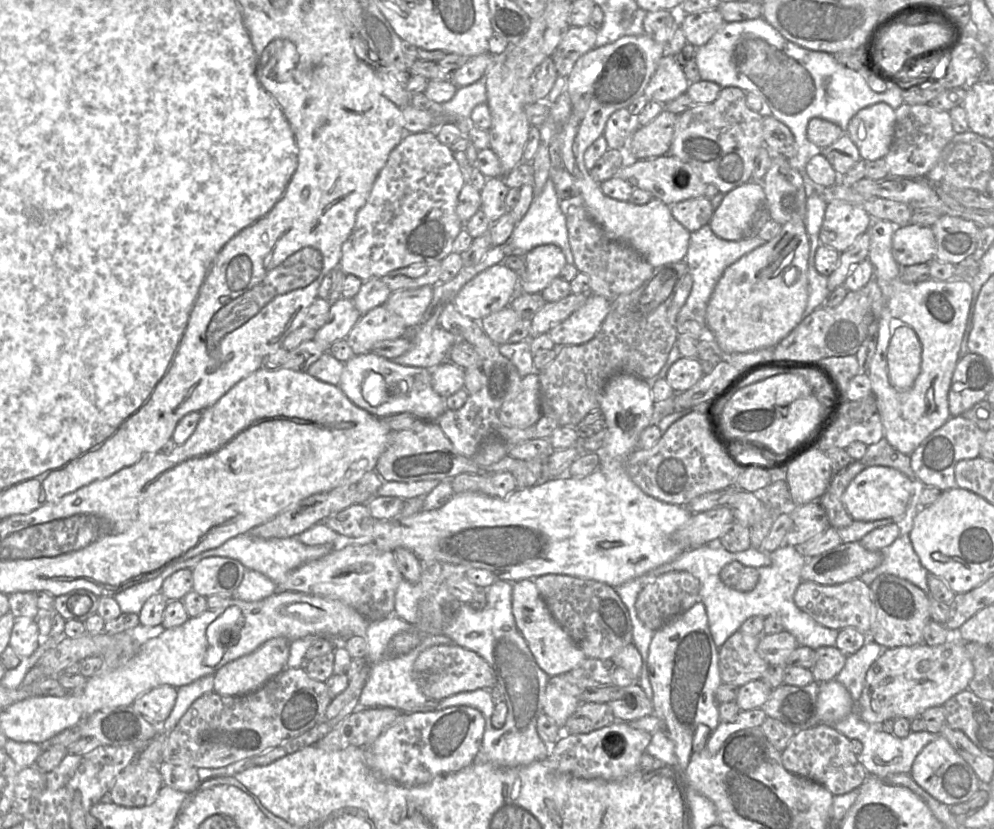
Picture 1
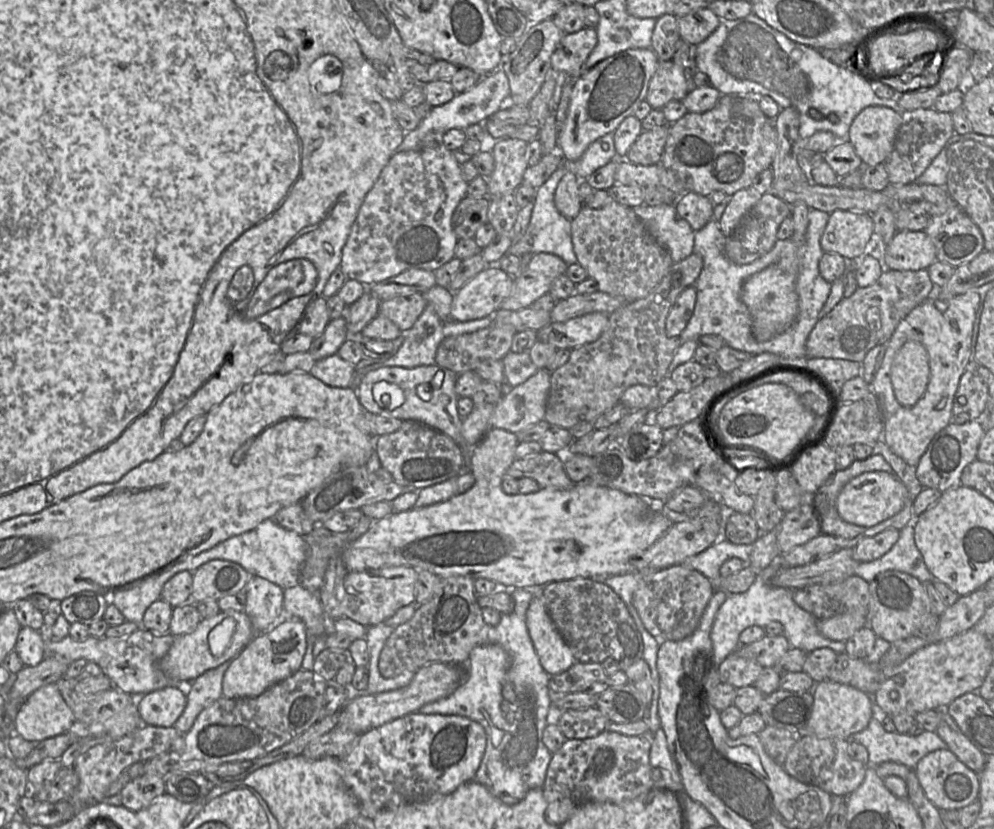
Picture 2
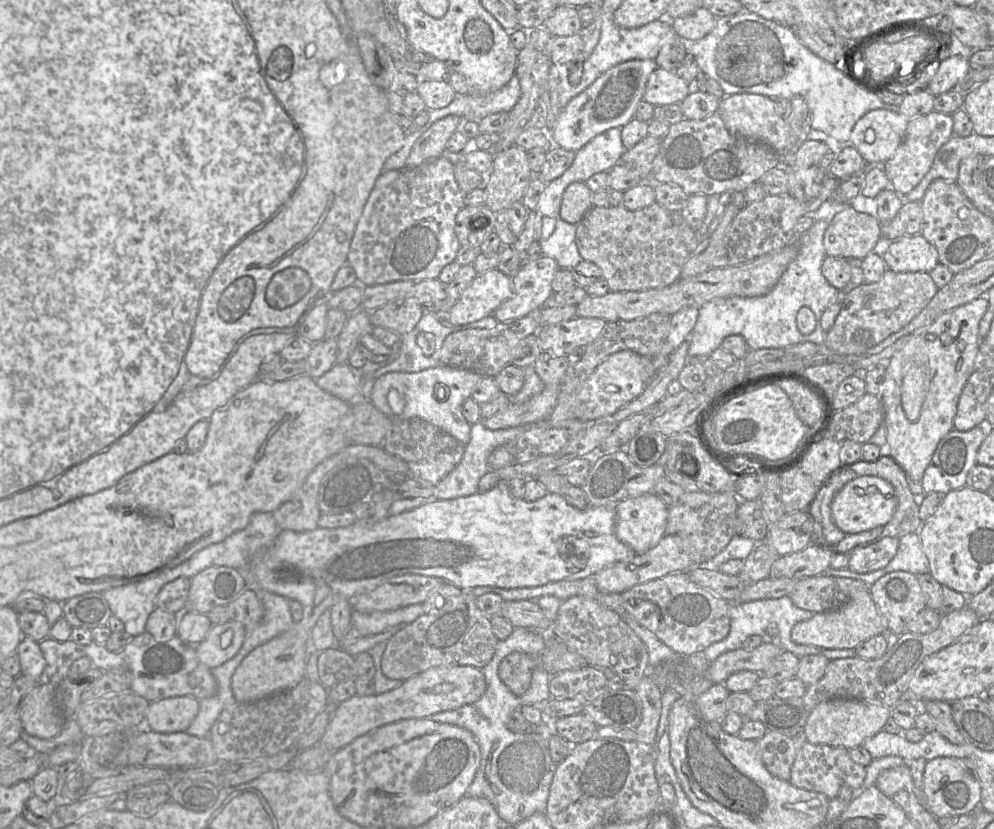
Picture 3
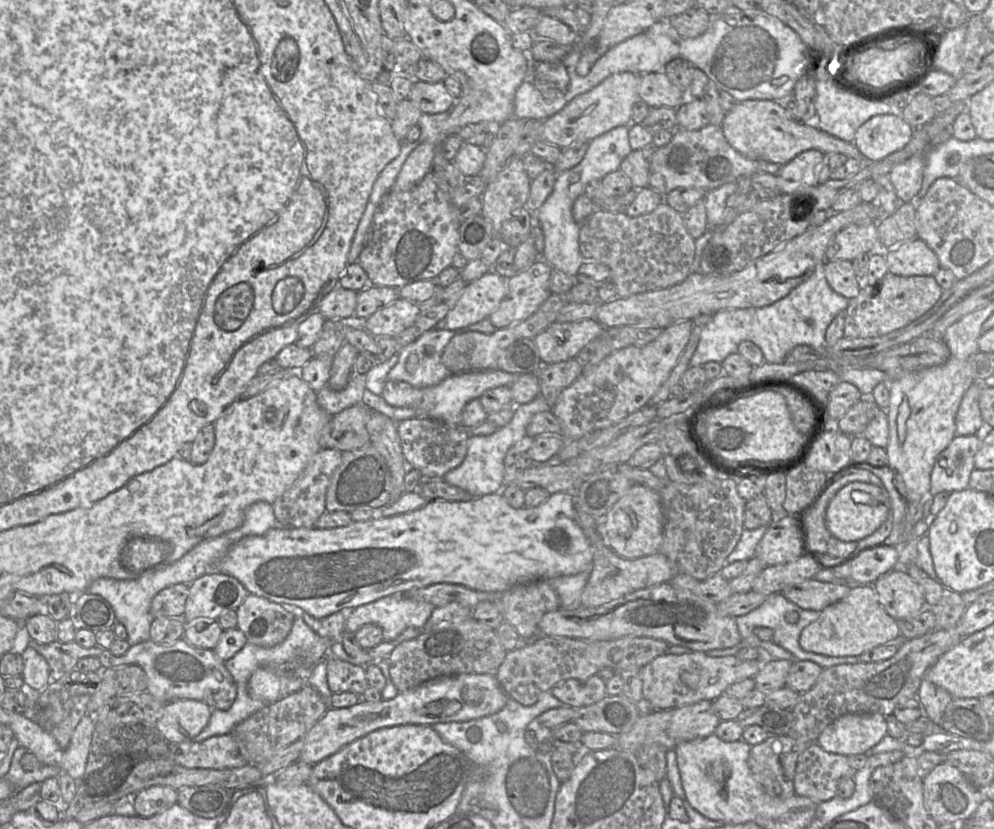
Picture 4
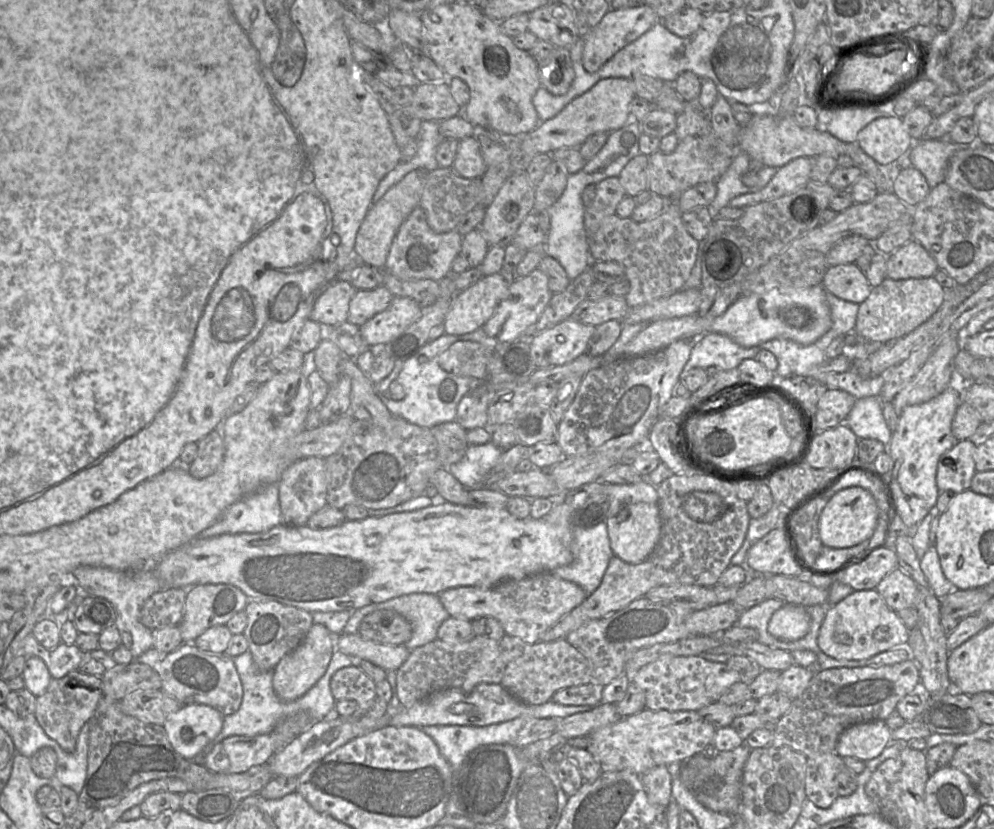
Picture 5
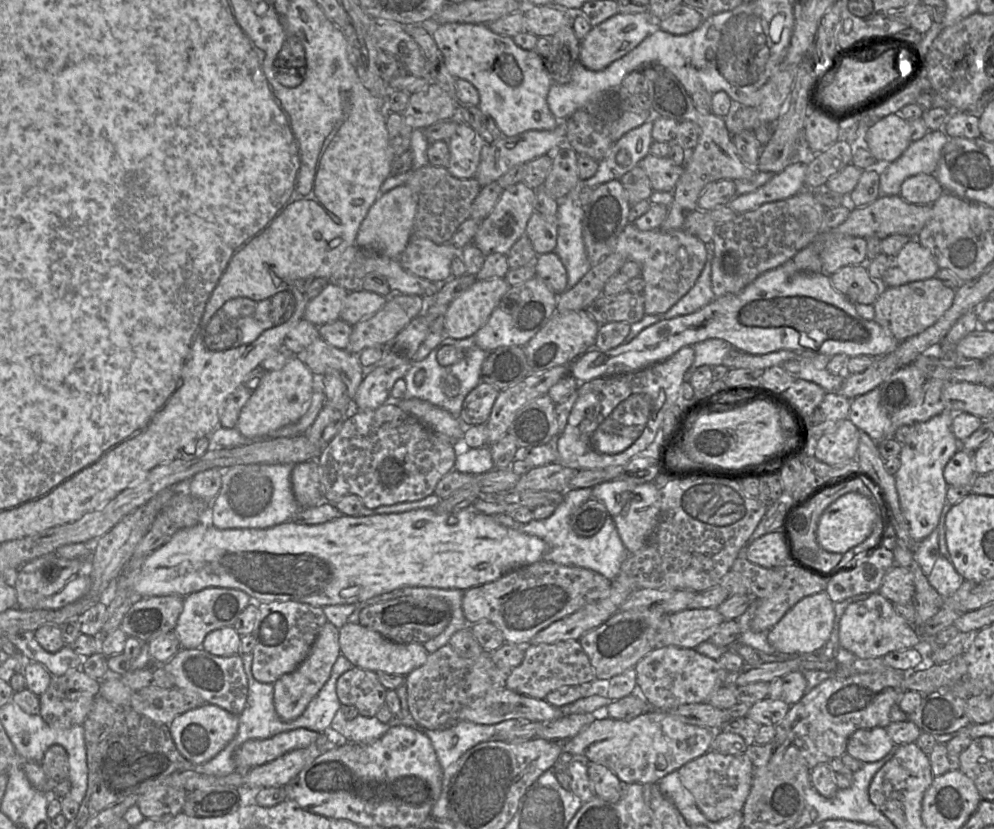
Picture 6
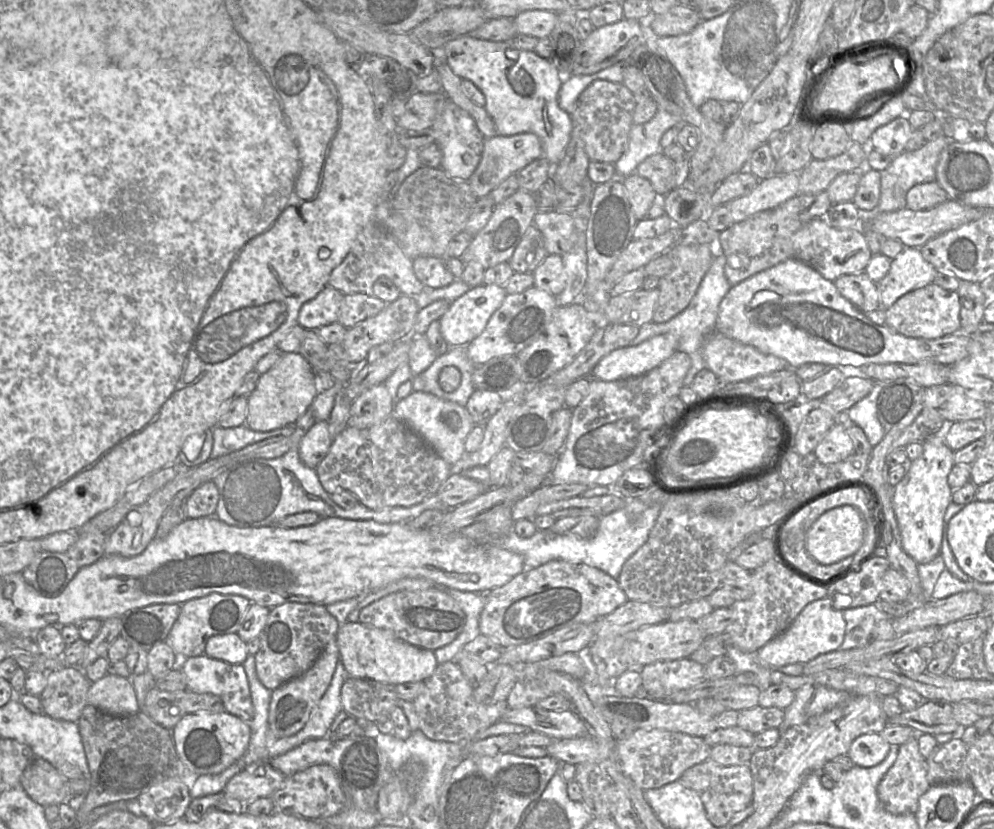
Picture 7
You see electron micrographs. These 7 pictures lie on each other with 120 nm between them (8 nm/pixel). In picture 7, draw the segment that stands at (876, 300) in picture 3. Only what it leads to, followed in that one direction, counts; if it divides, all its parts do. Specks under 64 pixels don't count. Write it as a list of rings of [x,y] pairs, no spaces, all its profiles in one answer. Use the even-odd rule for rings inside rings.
[[[934,282],[900,297],[885,309],[886,325],[911,338],[938,339],[961,332],[960,298],[957,291],[947,291]]]

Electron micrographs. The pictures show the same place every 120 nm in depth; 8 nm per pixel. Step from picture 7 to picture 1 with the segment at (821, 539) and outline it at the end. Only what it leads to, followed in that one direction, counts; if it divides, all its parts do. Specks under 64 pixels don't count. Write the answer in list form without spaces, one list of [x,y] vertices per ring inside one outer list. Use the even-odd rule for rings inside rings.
[[[886,466],[866,467],[858,473],[842,495],[843,505],[849,516],[856,521],[874,521],[900,518],[907,510],[918,480],[911,480],[897,469]]]

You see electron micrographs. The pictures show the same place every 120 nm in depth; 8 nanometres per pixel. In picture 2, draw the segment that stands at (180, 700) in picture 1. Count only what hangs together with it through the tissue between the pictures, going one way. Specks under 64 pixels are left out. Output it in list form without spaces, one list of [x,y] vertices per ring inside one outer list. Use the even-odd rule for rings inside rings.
[[[226,661],[217,668],[211,669],[194,679],[189,685],[182,685],[186,689],[186,707],[174,724],[174,728],[182,734],[193,726],[199,713],[220,699],[222,695],[222,681],[231,661]]]

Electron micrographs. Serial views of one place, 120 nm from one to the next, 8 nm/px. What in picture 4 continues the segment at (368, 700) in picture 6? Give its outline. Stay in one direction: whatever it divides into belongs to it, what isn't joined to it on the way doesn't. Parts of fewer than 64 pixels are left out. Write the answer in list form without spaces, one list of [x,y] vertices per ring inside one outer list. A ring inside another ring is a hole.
[[[326,657],[327,682],[332,693],[353,692],[360,696],[369,687],[365,666]]]

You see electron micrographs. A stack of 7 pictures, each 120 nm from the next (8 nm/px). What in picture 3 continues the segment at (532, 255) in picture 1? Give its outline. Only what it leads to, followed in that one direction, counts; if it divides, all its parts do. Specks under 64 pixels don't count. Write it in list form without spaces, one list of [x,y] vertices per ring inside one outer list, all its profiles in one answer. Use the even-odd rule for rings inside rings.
[[[540,255],[534,260],[523,262],[519,271],[511,277],[512,295],[504,301],[493,313],[498,322],[509,322],[528,315],[544,306],[552,295],[552,281],[560,267],[556,261],[548,256]]]

